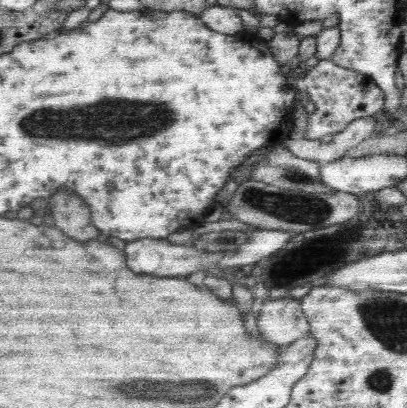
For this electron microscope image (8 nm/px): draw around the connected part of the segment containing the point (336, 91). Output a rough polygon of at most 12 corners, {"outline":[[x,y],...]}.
{"outline":[[332,59],[301,78],[315,104],[304,138],[383,111],[382,88]]}

